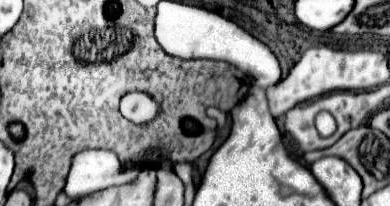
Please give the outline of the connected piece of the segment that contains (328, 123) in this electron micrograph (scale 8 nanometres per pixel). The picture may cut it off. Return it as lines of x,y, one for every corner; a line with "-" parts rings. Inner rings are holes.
319,112
319,116
315,118
315,126
317,126
321,136
331,136
337,128
337,124
329,112

